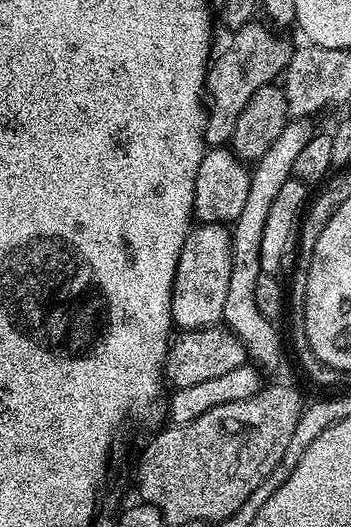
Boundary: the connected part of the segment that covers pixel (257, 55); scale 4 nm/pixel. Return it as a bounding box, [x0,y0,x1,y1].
[203,21,293,148]

